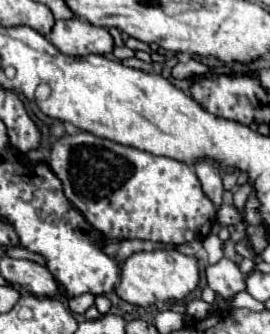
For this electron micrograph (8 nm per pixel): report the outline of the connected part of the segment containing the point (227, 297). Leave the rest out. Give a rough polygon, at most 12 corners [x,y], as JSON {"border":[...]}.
{"border":[[237,264],[207,266],[207,284],[225,302],[245,290]]}

